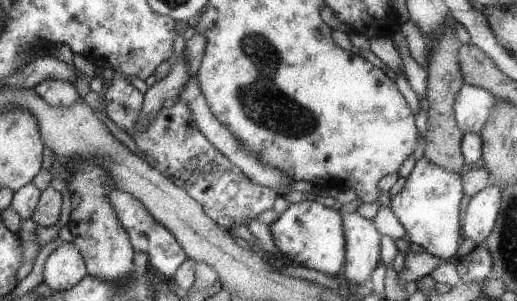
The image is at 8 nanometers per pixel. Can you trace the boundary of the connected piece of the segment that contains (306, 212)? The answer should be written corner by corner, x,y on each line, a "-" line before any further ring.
316,201
290,204
280,216
269,225
275,246
287,258
295,261
295,265
309,270
316,270
331,277
342,275
345,265
347,240
342,216
339,211
326,208

